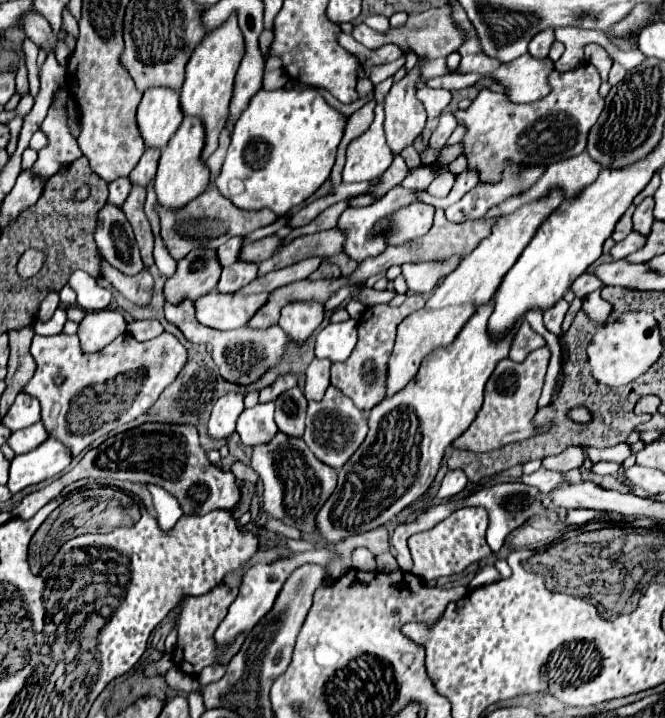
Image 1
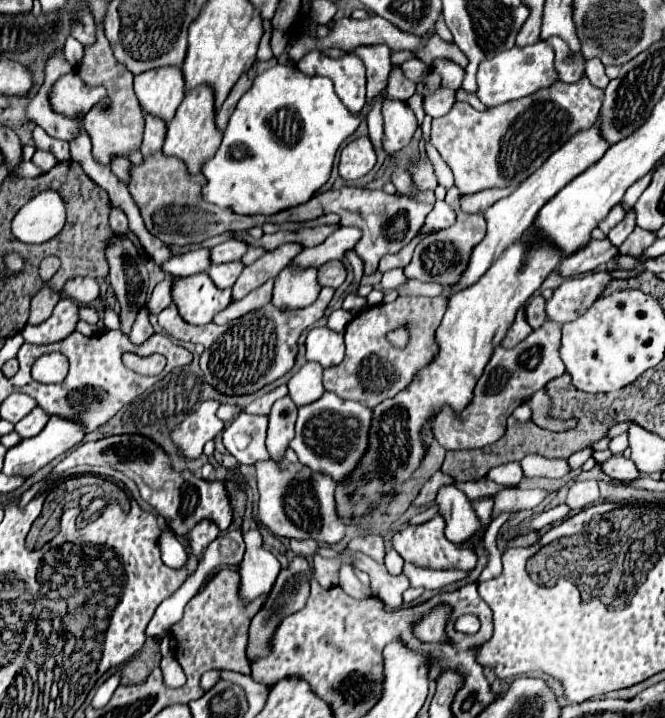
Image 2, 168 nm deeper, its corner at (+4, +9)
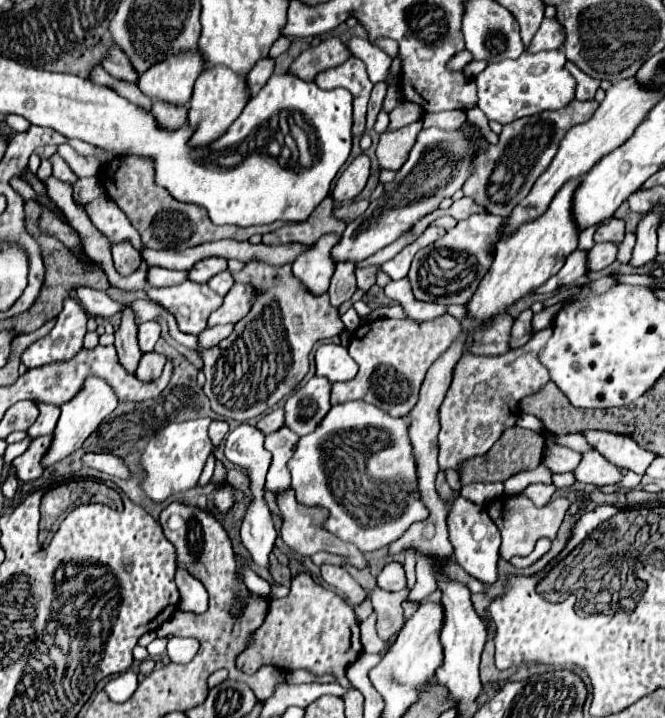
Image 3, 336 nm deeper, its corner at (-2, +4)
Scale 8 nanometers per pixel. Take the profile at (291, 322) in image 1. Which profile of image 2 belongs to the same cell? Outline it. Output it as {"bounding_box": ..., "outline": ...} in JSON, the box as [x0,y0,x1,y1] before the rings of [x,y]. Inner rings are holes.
{"bounding_box":[272,266,320,310],"outline":[[[286,266],[274,280],[272,302],[282,310],[298,310],[310,306],[318,298],[318,292],[320,284],[316,280],[316,268],[298,270]]]}

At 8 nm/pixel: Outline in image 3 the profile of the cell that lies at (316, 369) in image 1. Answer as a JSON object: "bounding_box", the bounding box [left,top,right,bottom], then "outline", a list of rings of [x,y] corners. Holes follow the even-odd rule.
{"bounding_box":[286,375,330,435],"outline":[[[314,375],[306,385],[296,389],[286,405],[286,425],[296,435],[308,435],[330,411],[330,381]]]}

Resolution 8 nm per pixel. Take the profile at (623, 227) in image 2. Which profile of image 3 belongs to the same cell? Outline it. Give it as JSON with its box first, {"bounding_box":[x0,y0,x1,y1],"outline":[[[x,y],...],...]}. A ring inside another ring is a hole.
{"bounding_box":[588,243,618,271],"outline":[[[596,243],[588,251],[588,269],[600,271],[610,267],[616,261],[616,253],[618,253],[618,243]]]}

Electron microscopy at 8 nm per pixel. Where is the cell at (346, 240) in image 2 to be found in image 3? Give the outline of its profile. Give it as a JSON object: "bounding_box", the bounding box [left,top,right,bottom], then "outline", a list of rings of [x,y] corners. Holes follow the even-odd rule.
{"bounding_box":[332,127,474,263],"outline":[[[430,127],[430,129],[422,129],[418,133],[418,141],[414,143],[412,151],[410,151],[410,157],[408,161],[404,163],[404,167],[398,169],[396,173],[396,179],[392,183],[386,183],[386,191],[382,197],[378,197],[376,201],[370,201],[370,207],[368,211],[360,217],[360,219],[354,219],[340,243],[336,243],[332,247],[332,259],[338,263],[338,261],[352,261],[352,263],[360,263],[364,259],[368,259],[370,255],[374,255],[376,251],[380,251],[382,247],[390,245],[392,241],[396,241],[406,229],[410,229],[418,219],[422,219],[424,215],[432,213],[438,209],[438,203],[446,197],[452,197],[466,181],[466,175],[470,173],[470,167],[472,167],[472,159],[474,159],[474,149],[472,149],[472,143],[470,139],[462,133],[462,131],[442,131],[442,129],[436,129],[436,127]]]}

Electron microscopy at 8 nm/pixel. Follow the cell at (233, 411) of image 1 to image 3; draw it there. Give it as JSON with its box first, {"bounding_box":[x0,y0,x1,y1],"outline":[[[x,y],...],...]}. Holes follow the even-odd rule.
{"bounding_box":[142,417,212,501],"outline":[[[202,417],[202,419],[192,419],[192,421],[174,421],[168,423],[162,431],[156,433],[156,437],[148,443],[142,455],[142,467],[146,471],[144,479],[144,491],[150,499],[154,501],[166,501],[170,495],[190,489],[198,483],[200,473],[204,469],[206,457],[212,451],[212,441],[208,437],[208,427],[212,419]]]}

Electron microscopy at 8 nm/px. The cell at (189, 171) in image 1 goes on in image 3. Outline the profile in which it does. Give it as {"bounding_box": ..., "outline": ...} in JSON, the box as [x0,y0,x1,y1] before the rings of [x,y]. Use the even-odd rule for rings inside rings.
{"bounding_box":[186,67,248,147],"outline":[[[228,67],[204,69],[200,73],[200,77],[196,79],[196,85],[194,85],[188,121],[186,121],[186,125],[190,125],[194,129],[194,133],[190,137],[190,147],[206,147],[206,145],[214,143],[214,139],[220,139],[228,131],[230,123],[242,113],[242,109],[248,101],[244,83],[246,83],[244,77],[234,75],[234,71],[230,71]]]}

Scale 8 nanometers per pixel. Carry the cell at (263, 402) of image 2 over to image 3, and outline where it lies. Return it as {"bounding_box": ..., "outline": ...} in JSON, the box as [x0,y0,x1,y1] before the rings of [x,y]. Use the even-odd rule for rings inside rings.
{"bounding_box":[256,407,284,435],"outline":[[[278,407],[278,409],[270,411],[268,415],[260,417],[258,423],[256,423],[256,427],[258,427],[264,435],[268,435],[268,433],[280,429],[282,425],[284,425],[284,409],[282,409],[282,407]]]}

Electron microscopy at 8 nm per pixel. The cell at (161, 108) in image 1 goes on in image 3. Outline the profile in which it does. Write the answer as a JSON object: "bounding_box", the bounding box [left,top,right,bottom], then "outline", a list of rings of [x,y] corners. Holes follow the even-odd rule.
{"bounding_box":[138,53,202,105],"outline":[[[180,53],[164,59],[162,63],[150,67],[146,73],[140,75],[138,87],[140,91],[150,99],[162,99],[162,103],[174,103],[174,105],[186,105],[192,95],[192,87],[196,77],[202,73],[202,57],[196,53]]]}

